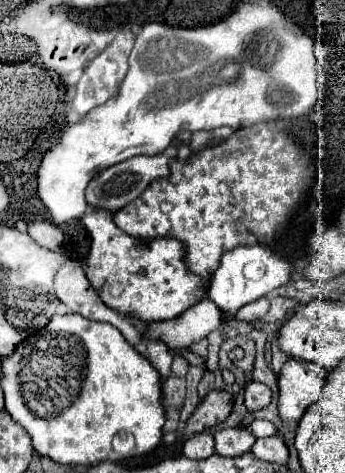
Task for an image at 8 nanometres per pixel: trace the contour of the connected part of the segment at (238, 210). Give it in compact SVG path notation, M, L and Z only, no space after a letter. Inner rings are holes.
M287 117L287 119L275 119L275 121L263 121L263 123L255 123L255 125L249 125L245 129L234 130L233 135L229 139L225 139L221 145L215 145L215 147L205 147L201 151L195 151L191 153L189 159L179 159L175 157L173 161L169 161L169 177L163 177L163 179L157 179L157 181L151 181L151 185L131 203L131 205L125 205L123 209L115 211L113 215L113 221L119 229L123 229L127 235L131 237L137 237L137 239L179 239L185 247L185 263L187 263L187 269L199 277L203 277L203 281L209 285L211 283L211 277L215 273L215 269L219 267L219 261L221 261L221 255L239 247L239 245L269 245L277 239L279 233L283 233L285 225L289 223L289 217L293 215L293 211L299 207L299 204L309 193L309 188L315 184L323 185L325 183L327 173L324 169L316 163L311 155L306 152L300 145L295 145L295 141L291 139L288 130L291 126L291 119L298 117Z

